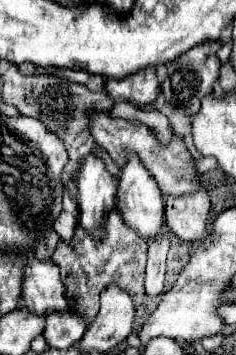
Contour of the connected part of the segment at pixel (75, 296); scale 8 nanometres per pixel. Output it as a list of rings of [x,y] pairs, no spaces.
[[[113,208],[107,216],[103,238],[93,238],[87,230],[83,230],[77,224],[71,242],[59,240],[53,252],[53,260],[61,268],[61,280],[65,286],[69,308],[87,320],[93,320],[93,316],[99,312],[99,294],[109,284],[125,288],[125,292],[129,292],[137,300],[137,304],[141,304],[141,300],[145,298],[143,280],[147,262],[147,242],[143,240],[141,234],[137,234],[121,220],[117,208]]]

